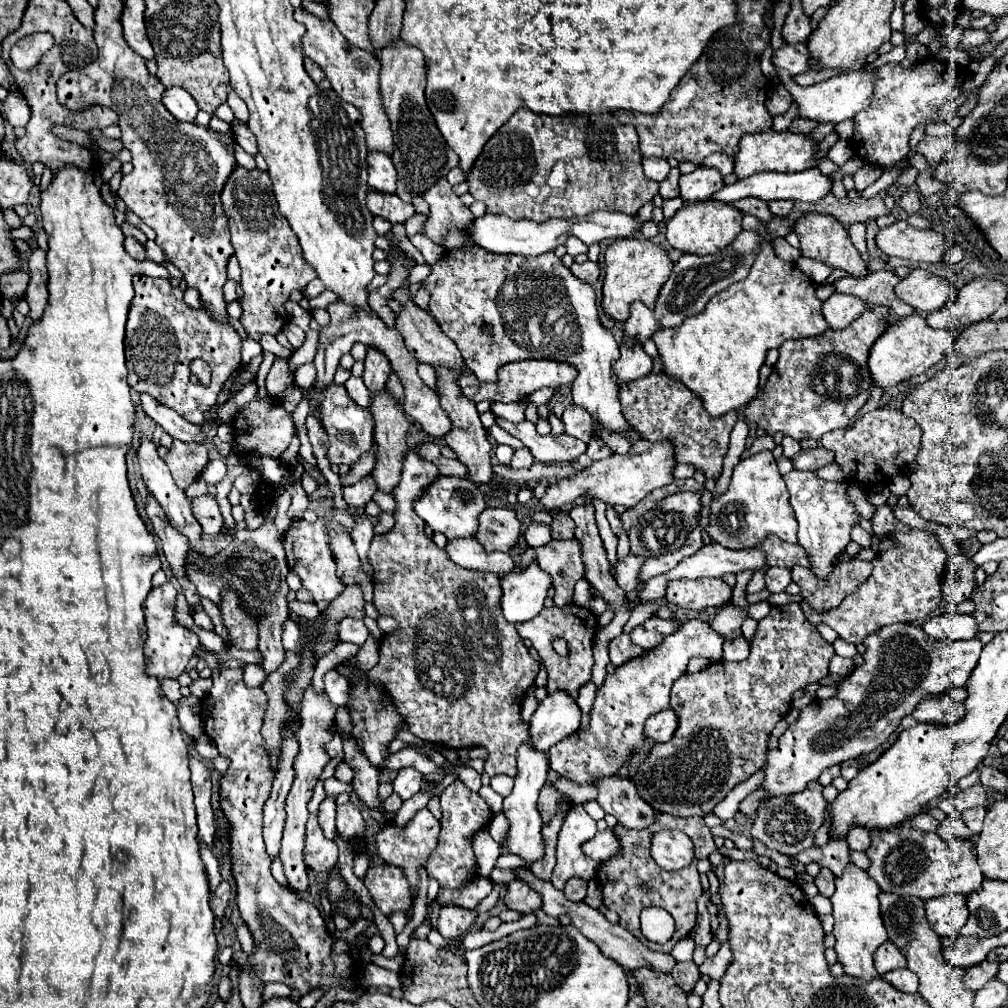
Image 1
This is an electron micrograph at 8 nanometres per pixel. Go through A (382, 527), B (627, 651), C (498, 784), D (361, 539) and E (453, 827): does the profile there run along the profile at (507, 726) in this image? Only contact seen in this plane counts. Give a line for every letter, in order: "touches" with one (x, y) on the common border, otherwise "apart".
A: touches (390, 529)
B: apart
C: touches (504, 774)
D: touches (367, 553)
E: apart

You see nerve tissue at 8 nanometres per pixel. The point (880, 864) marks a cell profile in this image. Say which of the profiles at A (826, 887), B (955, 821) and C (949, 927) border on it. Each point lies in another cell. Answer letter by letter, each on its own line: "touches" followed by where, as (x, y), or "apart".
A: apart
B: touches (952, 840)
C: touches (947, 894)

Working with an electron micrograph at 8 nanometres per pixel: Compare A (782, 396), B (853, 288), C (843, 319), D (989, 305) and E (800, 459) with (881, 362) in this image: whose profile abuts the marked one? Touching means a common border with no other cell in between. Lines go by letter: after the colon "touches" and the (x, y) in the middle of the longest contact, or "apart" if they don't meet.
A: touches (867, 357)
B: touches (901, 319)
C: apart
D: touches (934, 327)
E: apart

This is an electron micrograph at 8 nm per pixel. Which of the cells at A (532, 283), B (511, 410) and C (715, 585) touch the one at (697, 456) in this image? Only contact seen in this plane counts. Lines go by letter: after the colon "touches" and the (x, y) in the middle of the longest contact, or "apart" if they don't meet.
A: touches (625, 418)
B: apart
C: apart

